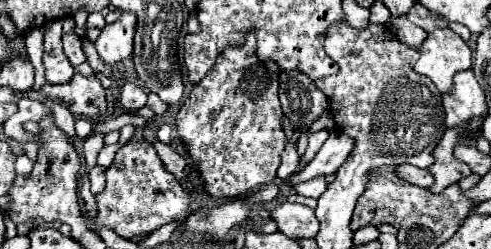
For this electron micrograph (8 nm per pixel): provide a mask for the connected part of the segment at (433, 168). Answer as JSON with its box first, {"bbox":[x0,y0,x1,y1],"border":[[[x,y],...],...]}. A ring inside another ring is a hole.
{"bbox":[427,130,471,194],"border":[[[445,130],[441,142],[437,144],[437,148],[433,150],[433,158],[435,162],[429,166],[429,172],[433,174],[435,182],[427,188],[433,194],[443,192],[447,186],[457,184],[463,176],[471,174],[471,168],[461,164],[455,156],[453,156],[453,148],[457,146],[457,132],[449,132]]]}

